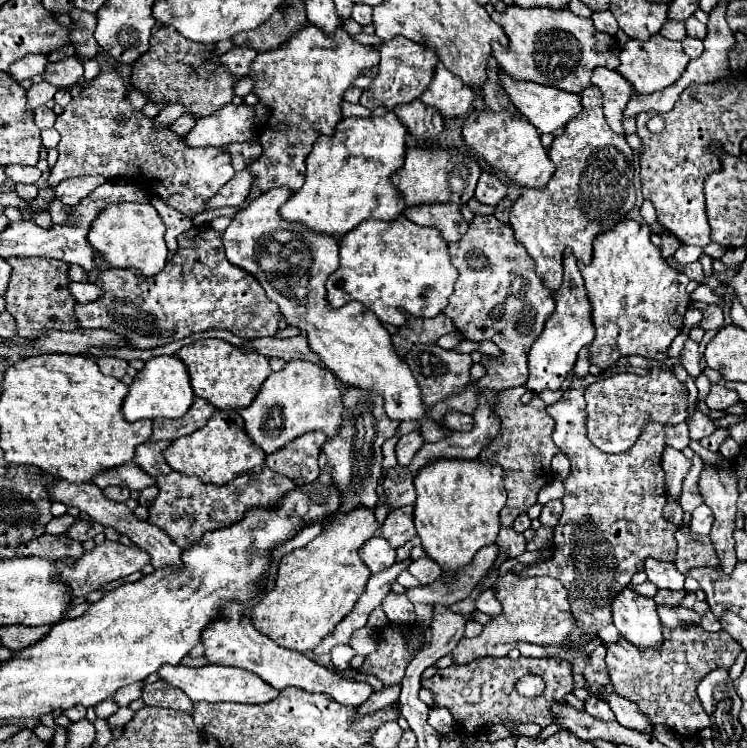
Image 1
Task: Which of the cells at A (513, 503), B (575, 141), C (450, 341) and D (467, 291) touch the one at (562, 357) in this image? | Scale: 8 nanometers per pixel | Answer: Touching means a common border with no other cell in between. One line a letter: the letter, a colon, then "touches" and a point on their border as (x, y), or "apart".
A: touches (527, 392)
B: touches (561, 264)
C: apart
D: touches (538, 336)

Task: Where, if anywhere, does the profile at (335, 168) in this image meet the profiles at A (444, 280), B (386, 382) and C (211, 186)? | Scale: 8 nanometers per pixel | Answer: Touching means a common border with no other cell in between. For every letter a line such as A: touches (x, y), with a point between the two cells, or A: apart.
A: touches (367, 219)
B: touches (302, 223)
C: apart

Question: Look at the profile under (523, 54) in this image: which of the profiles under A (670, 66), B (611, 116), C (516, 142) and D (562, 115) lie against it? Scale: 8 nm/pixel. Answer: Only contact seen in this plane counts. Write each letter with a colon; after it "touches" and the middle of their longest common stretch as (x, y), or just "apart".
A: touches (619, 58)
B: touches (597, 67)
C: apart
D: touches (538, 82)

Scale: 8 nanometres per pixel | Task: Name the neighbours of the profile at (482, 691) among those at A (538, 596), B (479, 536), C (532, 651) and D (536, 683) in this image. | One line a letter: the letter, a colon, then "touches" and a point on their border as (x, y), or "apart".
A: touches (480, 657)
B: apart
C: touches (535, 657)
D: touches (525, 695)

